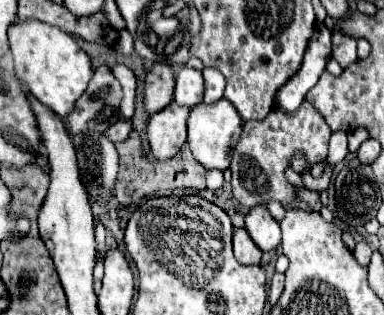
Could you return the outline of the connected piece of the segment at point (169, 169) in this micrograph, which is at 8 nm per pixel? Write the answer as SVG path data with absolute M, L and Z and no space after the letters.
M134 130L128 136L128 140L118 142L116 148L120 154L120 172L118 172L118 184L116 184L114 196L122 206L140 202L150 194L184 194L184 192L198 192L206 188L206 169L202 168L200 162L194 160L188 144L184 144L174 158L166 162L158 162L156 158L148 158L142 152L140 134Z

